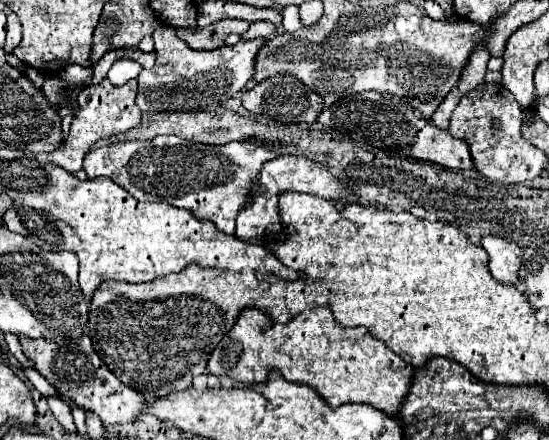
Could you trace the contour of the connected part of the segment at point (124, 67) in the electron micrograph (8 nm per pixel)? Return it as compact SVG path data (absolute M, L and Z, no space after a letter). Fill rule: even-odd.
M117 60L117 62L111 66L107 78L109 78L115 86L123 86L127 80L137 78L139 72L141 72L141 66L135 66L133 60Z

